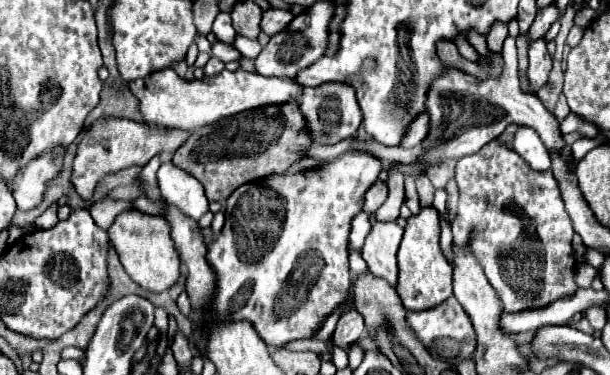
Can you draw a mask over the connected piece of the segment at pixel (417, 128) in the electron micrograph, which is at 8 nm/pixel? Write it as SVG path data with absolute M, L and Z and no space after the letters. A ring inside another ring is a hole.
M421 112L407 124L399 146L401 148L413 148L427 136L427 132L429 132L429 114Z

